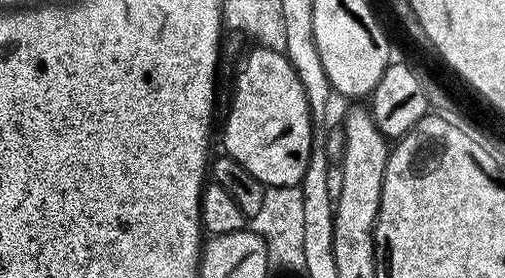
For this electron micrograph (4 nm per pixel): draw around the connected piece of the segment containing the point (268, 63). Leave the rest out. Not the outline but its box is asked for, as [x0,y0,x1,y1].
[222,47,312,187]

